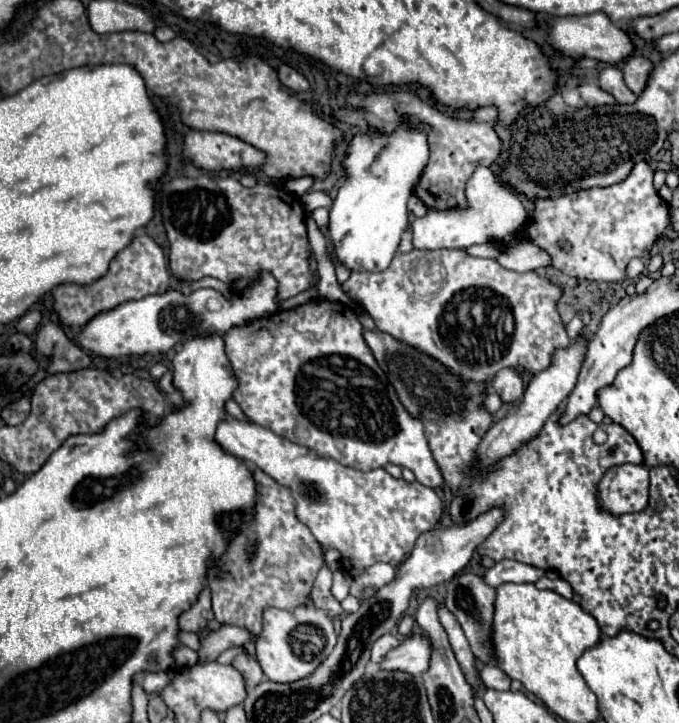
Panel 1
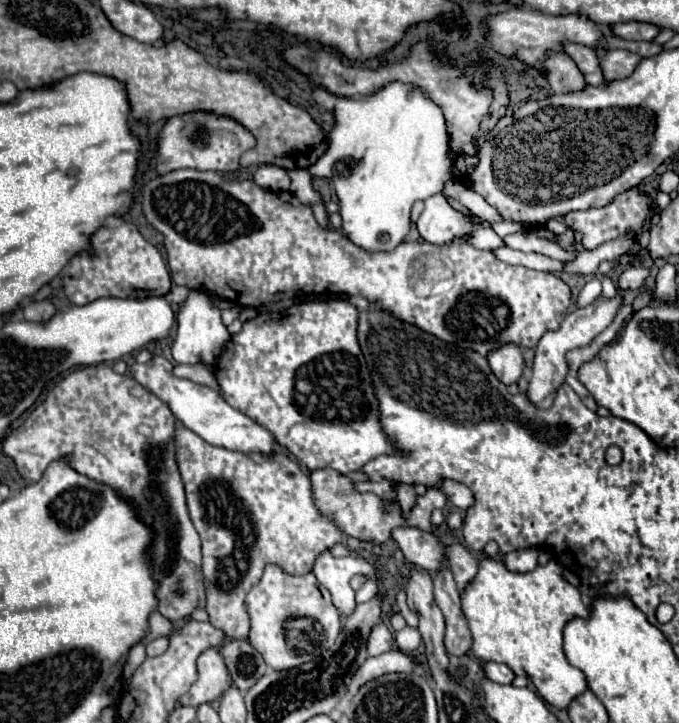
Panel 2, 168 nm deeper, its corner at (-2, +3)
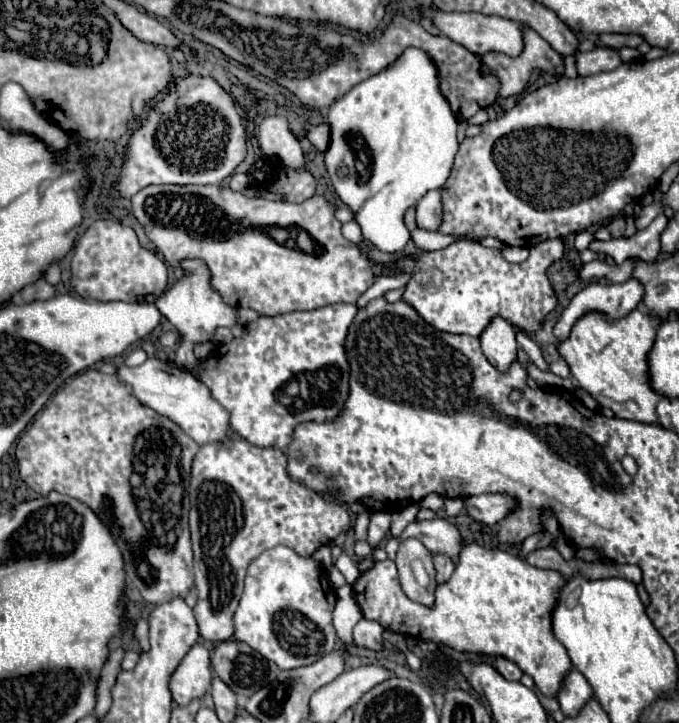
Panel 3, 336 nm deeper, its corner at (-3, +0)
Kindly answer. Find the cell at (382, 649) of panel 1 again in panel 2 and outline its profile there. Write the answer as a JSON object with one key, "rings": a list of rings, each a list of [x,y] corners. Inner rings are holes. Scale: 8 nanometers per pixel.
{"rings":[[[378,624],[368,640],[368,654],[370,656],[378,656],[382,652],[388,652],[394,646],[394,638],[390,634],[390,630],[386,628],[386,624]]]}

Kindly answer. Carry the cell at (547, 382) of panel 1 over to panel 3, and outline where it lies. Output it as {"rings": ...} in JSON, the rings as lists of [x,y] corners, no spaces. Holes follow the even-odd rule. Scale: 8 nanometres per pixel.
{"rings":[[[635,277],[627,279],[625,283],[591,283],[583,291],[579,291],[563,311],[561,321],[555,325],[555,337],[559,341],[567,339],[573,323],[589,311],[599,311],[617,319],[633,311],[641,303],[641,299],[643,285],[639,285]]]}

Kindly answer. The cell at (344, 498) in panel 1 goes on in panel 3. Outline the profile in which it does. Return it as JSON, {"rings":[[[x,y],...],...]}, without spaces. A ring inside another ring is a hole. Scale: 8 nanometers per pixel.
{"rings":[[[147,359],[139,367],[127,367],[121,365],[115,375],[119,381],[131,387],[131,395],[151,409],[155,409],[159,415],[169,417],[175,421],[189,437],[193,437],[199,445],[215,443],[225,437],[235,437],[235,433],[229,427],[229,413],[211,397],[209,389],[197,381],[189,371],[183,371],[179,367],[171,367],[159,359]]]}

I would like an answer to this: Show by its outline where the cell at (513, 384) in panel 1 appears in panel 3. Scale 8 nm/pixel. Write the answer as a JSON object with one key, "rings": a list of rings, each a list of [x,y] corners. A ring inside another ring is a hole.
{"rings":[[[493,317],[491,325],[487,325],[487,329],[483,329],[479,335],[479,341],[483,355],[501,371],[505,371],[517,359],[515,327],[503,317]]]}

